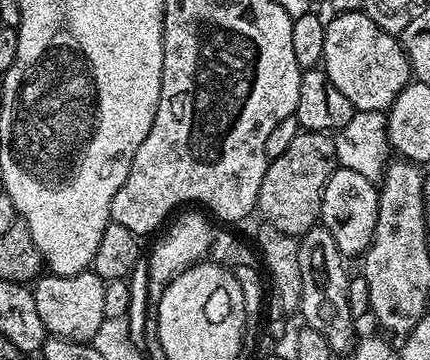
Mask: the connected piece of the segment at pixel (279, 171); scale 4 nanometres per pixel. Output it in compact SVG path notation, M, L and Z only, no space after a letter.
M301 130L299 135L290 141L290 149L282 153L278 158L271 160L266 169L266 177L262 177L262 189L260 190L259 210L264 210L264 215L269 224L280 231L293 237L299 237L311 227L317 226L322 209L324 190L330 181L332 174L336 172L336 140L326 131Z

